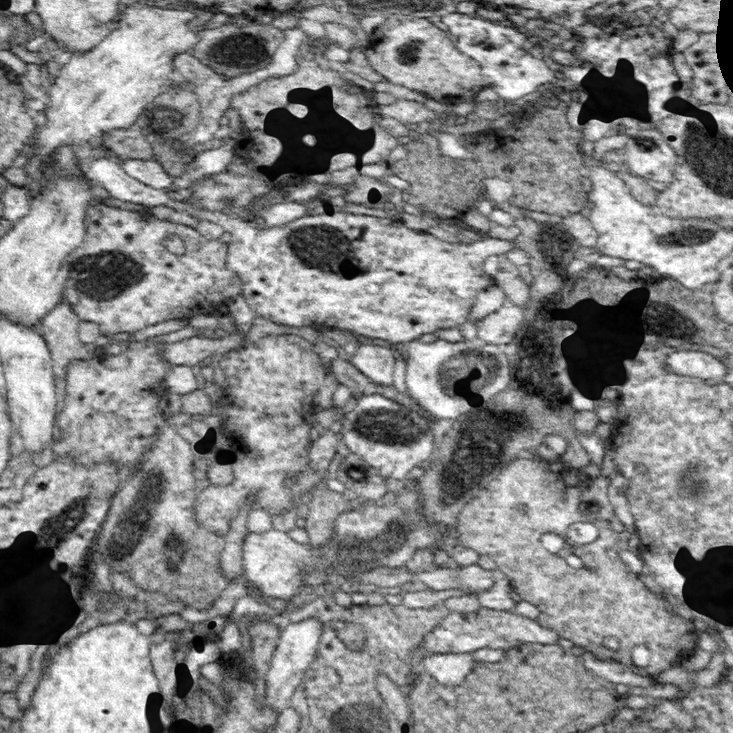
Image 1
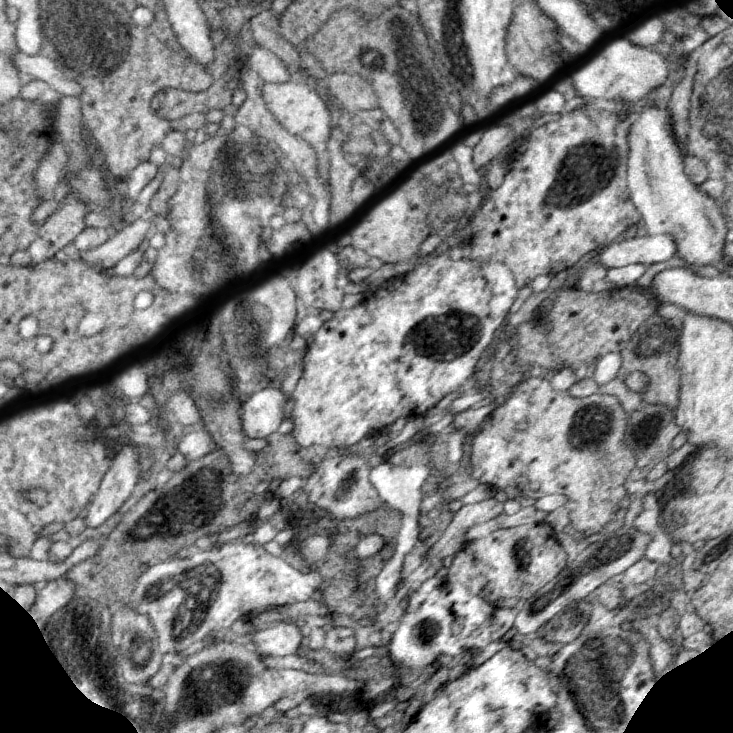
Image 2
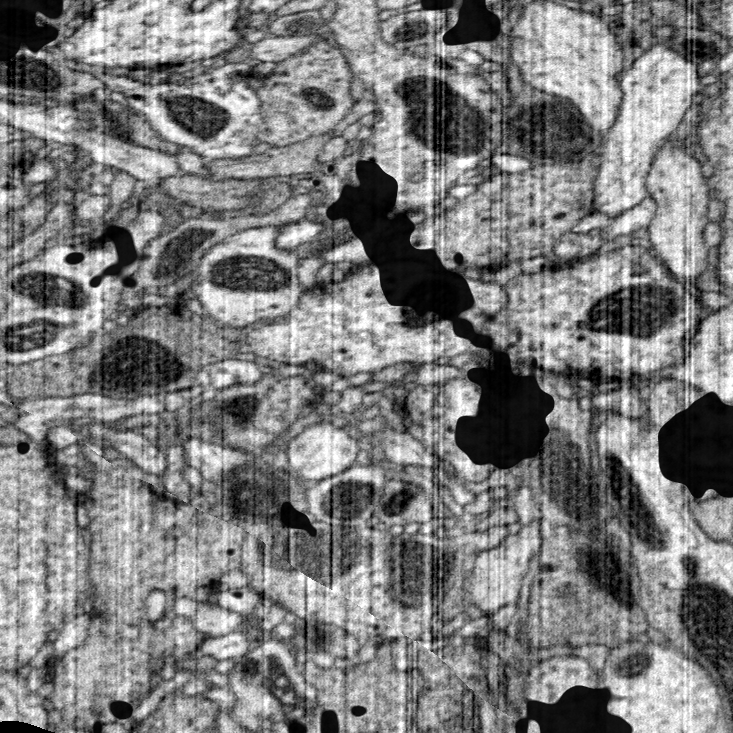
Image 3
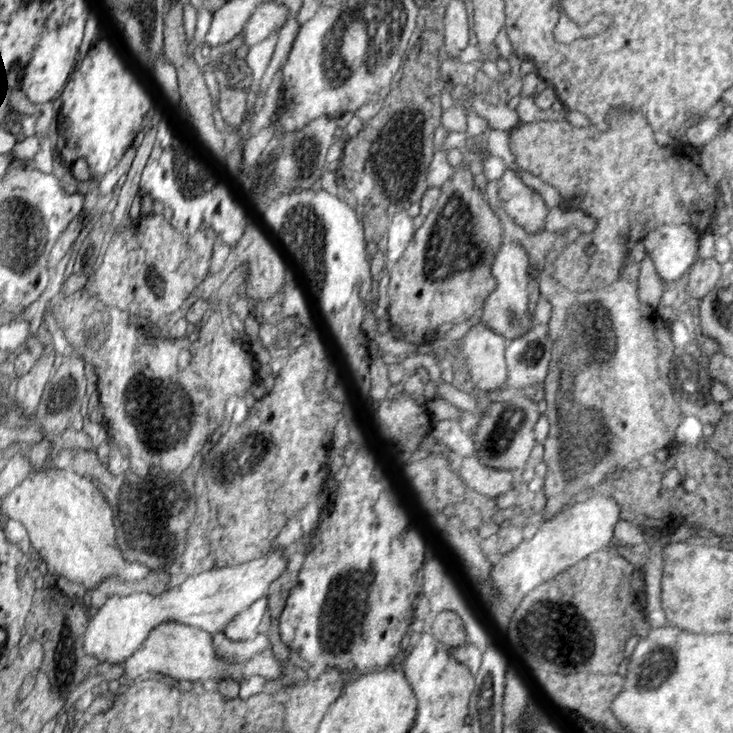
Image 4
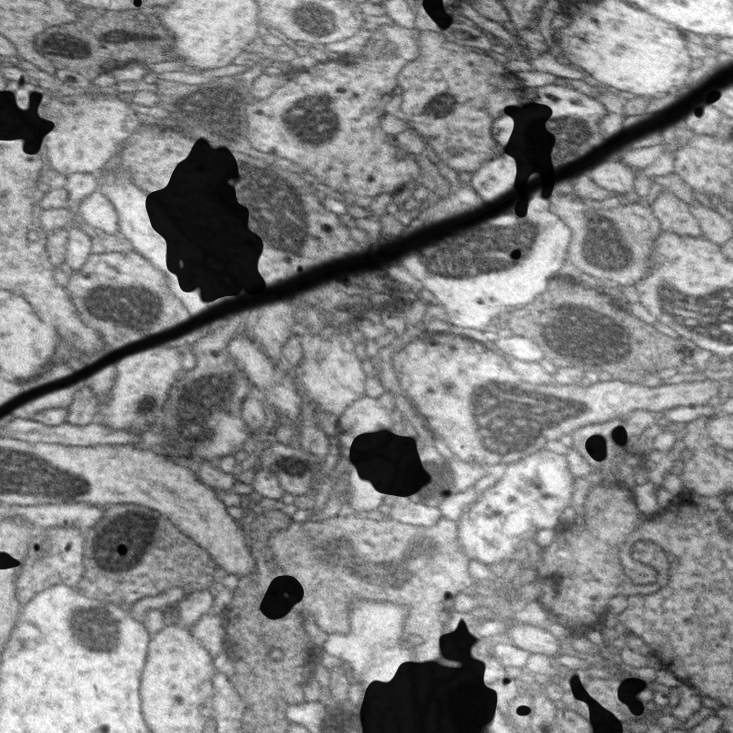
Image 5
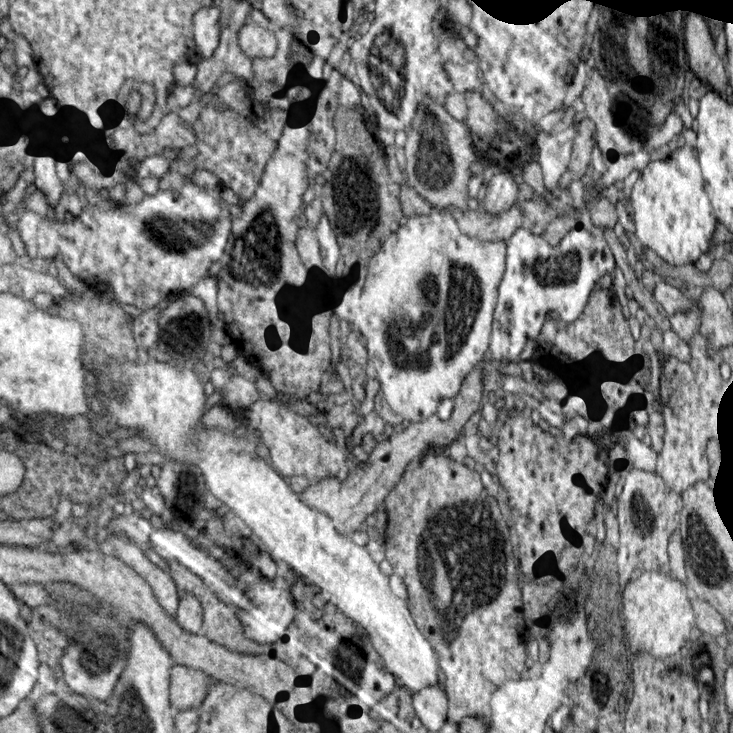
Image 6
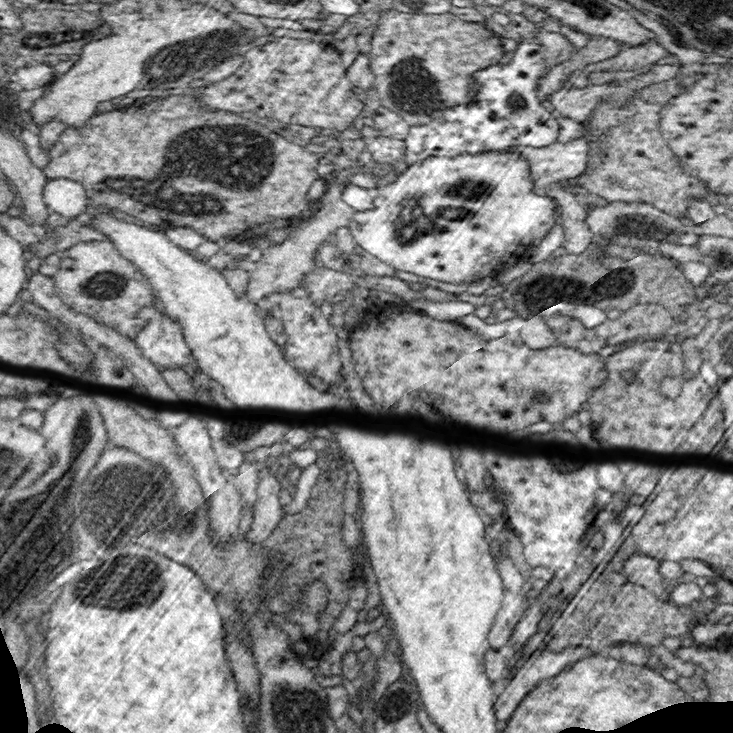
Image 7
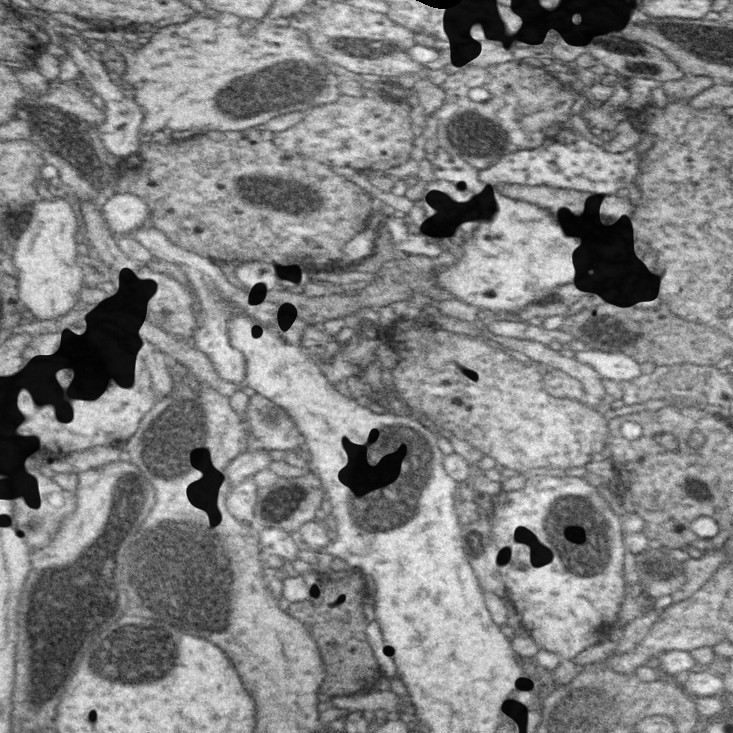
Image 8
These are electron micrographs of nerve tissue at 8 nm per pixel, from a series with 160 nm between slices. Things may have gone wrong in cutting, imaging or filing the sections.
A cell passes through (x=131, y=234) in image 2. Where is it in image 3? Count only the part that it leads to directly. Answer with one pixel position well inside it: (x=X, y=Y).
(x=210, y=621)

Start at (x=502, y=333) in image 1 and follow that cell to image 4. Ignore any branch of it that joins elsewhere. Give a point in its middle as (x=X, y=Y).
(x=402, y=228)

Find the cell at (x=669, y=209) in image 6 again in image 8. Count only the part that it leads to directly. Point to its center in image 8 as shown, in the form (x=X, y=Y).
(x=657, y=3)

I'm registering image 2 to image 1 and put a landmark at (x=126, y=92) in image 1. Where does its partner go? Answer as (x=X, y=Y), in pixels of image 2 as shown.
(x=698, y=324)

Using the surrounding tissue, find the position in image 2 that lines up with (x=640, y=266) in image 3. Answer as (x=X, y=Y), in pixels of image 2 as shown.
(x=622, y=204)

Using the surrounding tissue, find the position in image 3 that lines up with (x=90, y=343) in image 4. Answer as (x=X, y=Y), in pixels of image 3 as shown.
(x=375, y=42)

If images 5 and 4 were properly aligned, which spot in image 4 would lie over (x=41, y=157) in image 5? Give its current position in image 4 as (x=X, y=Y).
(x=177, y=685)

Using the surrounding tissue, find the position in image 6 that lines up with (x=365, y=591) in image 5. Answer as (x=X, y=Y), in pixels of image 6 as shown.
(x=73, y=376)

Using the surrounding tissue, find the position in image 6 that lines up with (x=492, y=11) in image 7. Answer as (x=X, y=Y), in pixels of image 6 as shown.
(x=634, y=292)

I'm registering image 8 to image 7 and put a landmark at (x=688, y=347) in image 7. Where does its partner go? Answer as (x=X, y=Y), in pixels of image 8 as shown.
(x=717, y=406)

